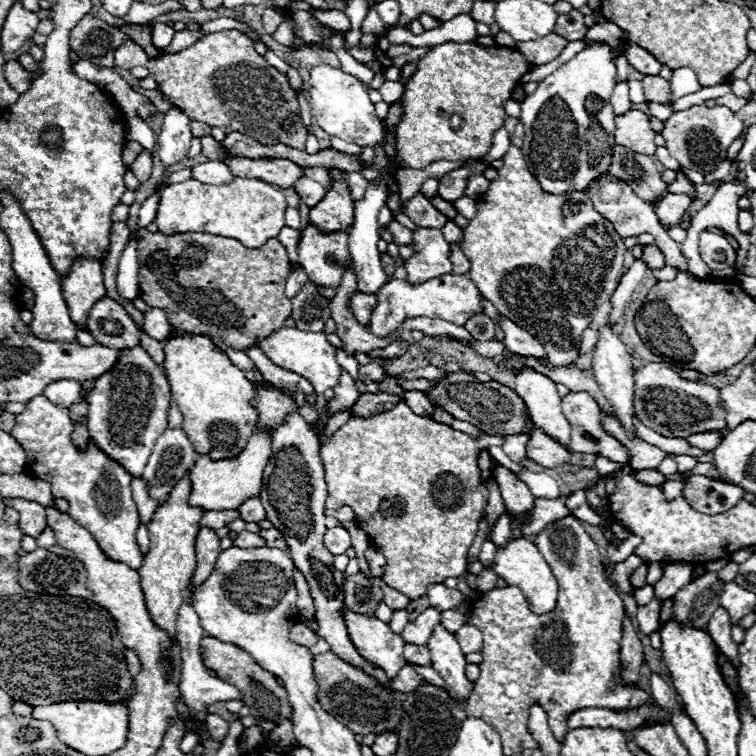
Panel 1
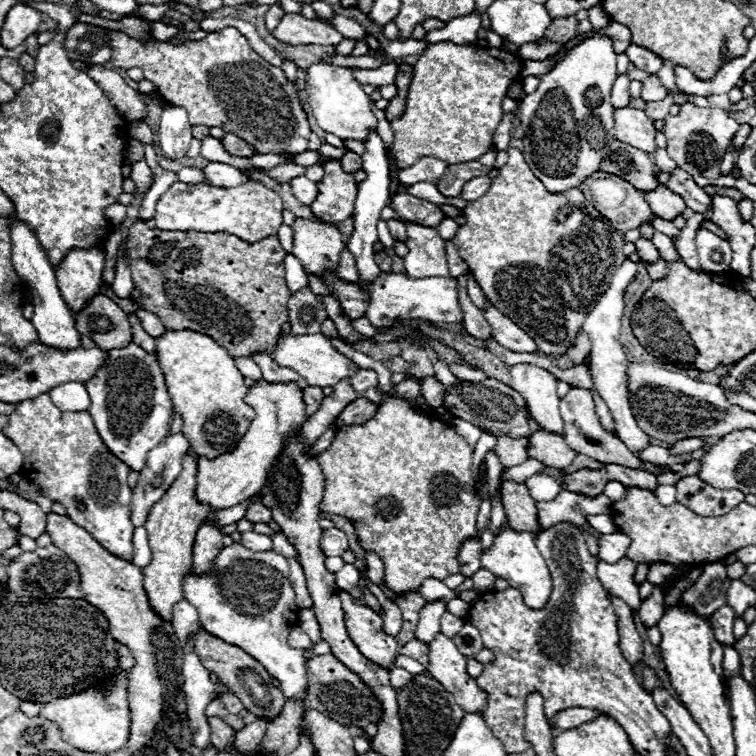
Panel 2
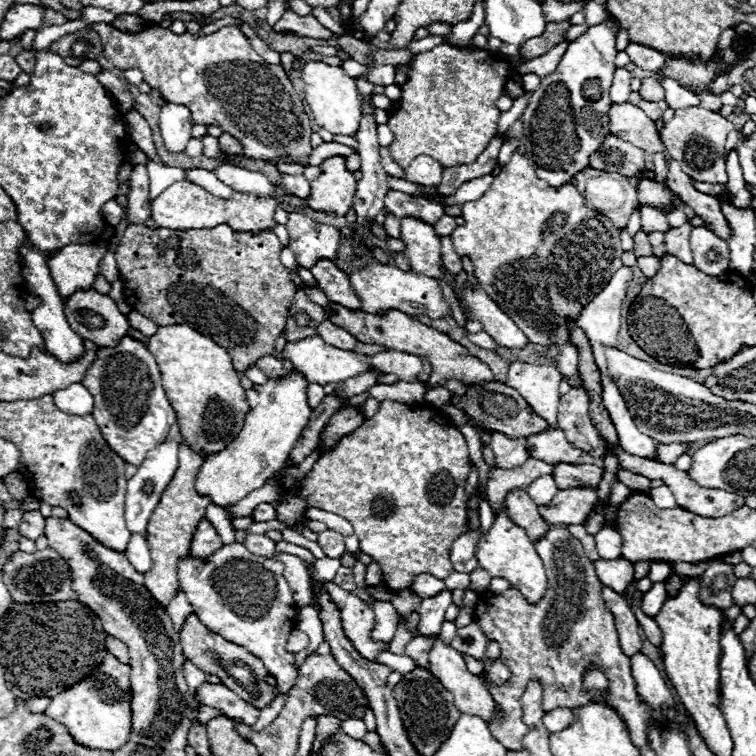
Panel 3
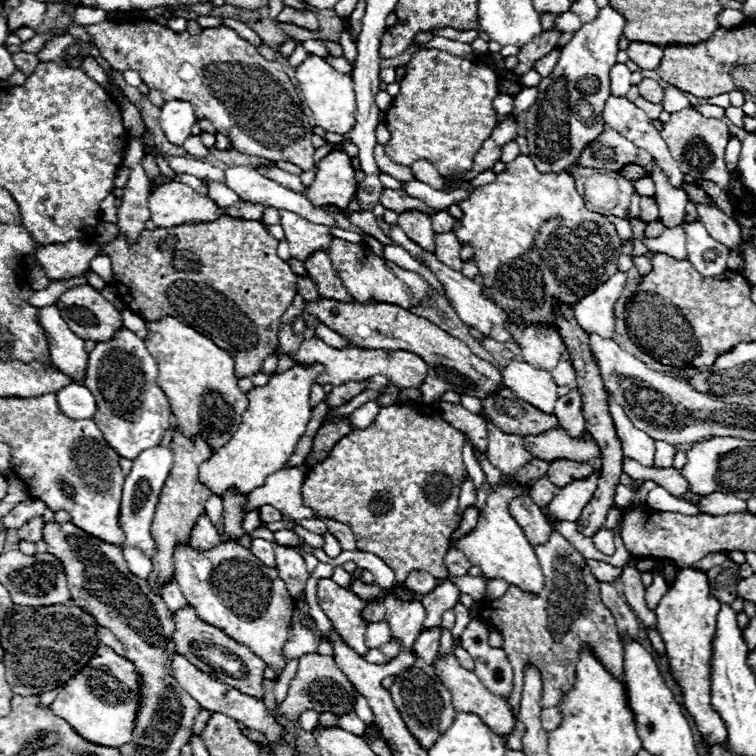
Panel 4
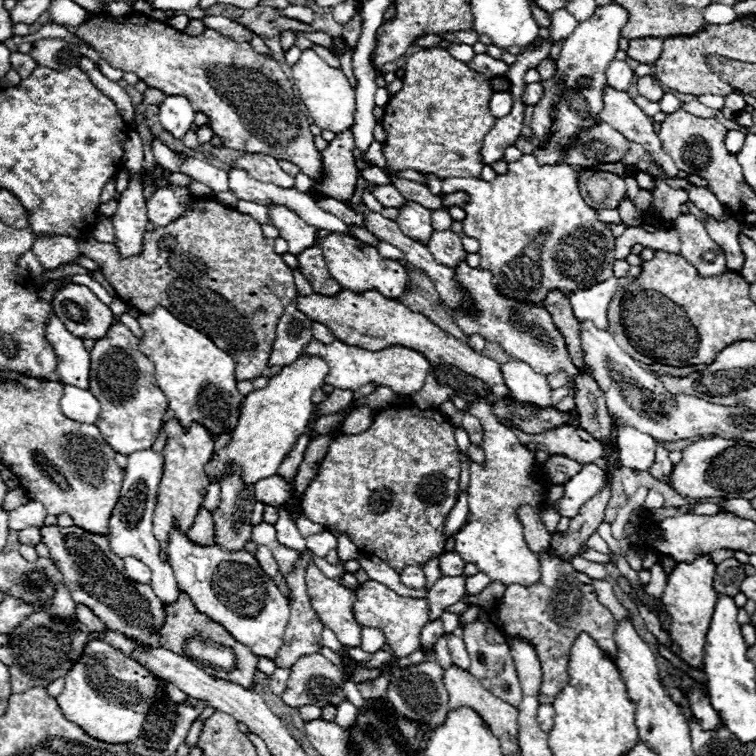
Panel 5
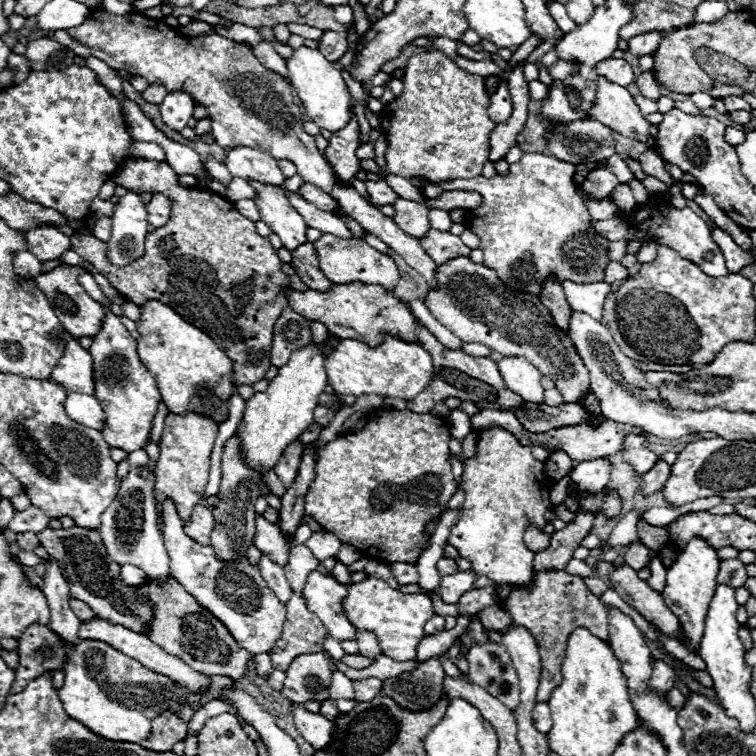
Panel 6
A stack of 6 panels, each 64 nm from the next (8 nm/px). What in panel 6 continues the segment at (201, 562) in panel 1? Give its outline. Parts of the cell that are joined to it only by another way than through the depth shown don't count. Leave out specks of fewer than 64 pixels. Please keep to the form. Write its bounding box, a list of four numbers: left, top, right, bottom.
[184,504,214,544]

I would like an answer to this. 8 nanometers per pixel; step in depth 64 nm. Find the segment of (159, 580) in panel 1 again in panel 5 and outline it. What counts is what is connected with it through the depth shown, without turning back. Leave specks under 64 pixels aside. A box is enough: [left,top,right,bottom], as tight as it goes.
[154,418,214,558]

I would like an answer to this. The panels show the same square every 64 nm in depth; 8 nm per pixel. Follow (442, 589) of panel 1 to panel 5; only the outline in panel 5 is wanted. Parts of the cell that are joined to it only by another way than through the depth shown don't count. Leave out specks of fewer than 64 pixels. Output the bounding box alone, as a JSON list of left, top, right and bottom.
[400,566,424,588]

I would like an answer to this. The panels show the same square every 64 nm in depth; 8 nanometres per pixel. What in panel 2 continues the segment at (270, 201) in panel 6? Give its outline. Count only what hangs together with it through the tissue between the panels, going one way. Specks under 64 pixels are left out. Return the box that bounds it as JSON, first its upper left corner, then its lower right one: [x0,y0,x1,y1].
[292,218,342,276]

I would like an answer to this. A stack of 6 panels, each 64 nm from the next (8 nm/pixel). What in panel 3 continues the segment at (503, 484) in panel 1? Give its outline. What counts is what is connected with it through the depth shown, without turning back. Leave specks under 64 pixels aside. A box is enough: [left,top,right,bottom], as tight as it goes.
[504,490,550,542]

